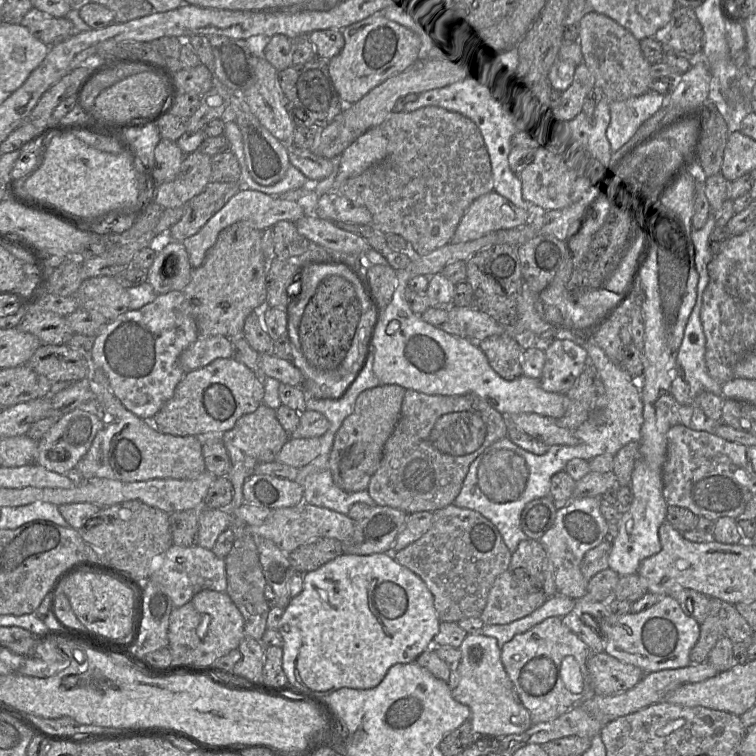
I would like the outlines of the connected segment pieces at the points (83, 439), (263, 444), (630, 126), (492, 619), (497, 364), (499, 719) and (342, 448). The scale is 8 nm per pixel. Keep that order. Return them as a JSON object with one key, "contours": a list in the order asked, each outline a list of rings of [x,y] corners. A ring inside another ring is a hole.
{"contours":[[[[75,408],[59,416],[52,427],[37,441],[35,464],[65,475],[74,469],[90,449],[93,440],[103,427],[103,421],[89,410]]],[[[261,404],[254,412],[240,417],[231,430],[221,435],[231,461],[231,470],[228,475],[233,486],[233,499],[229,506],[231,515],[233,515],[233,510],[244,501],[243,484],[245,480],[253,474],[257,465],[276,460],[276,456],[289,437],[290,435],[279,423],[276,411],[264,404]]],[[[650,91],[641,96],[610,102],[611,120],[607,129],[610,143],[619,149],[647,119],[663,108],[665,95]]],[[[509,569],[491,587],[480,616],[483,624],[504,625],[528,616],[542,606],[548,596],[542,590],[526,590]]],[[[507,334],[487,337],[478,343],[491,367],[505,380],[522,376],[521,360],[523,349]]],[[[467,634],[460,646],[461,661],[456,672],[451,672],[448,685],[453,698],[471,710],[471,725],[475,733],[475,741],[482,737],[503,737],[521,734],[532,726],[531,715],[521,703],[514,686],[509,679],[501,661],[501,648],[493,637],[484,634]]],[[[381,384],[357,397],[352,413],[338,429],[331,453],[329,469],[336,486],[345,492],[367,490],[370,479],[379,467],[383,448],[398,422],[406,389],[399,385]]]]}

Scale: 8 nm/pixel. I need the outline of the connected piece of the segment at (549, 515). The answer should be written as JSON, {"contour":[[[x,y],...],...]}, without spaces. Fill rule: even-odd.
{"contour":[[[550,497],[531,501],[523,509],[520,525],[528,539],[538,540],[553,526],[557,507]]]}

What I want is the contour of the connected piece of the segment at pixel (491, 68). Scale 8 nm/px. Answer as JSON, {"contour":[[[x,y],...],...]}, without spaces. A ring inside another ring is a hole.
{"contour":[[[512,51],[481,68],[459,75],[443,87],[407,95],[404,99],[411,102],[405,104],[403,111],[412,112],[427,106],[437,106],[472,120],[479,128],[489,153],[493,190],[516,206],[528,209],[529,204],[523,198],[522,183],[519,176],[511,170],[508,159],[516,129],[512,115],[514,76],[515,51]]]}

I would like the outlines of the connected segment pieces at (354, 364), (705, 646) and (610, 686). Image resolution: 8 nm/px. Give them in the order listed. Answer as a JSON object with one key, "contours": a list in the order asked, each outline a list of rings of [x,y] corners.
{"contours":[[[[363,325],[360,326],[360,331],[357,331],[355,338],[355,347],[350,358],[345,359],[342,364],[342,369],[338,373],[320,372],[313,368],[304,358],[301,345],[299,343],[298,349],[292,351],[292,363],[301,371],[304,381],[302,388],[309,396],[318,399],[338,399],[344,395],[350,385],[357,378],[362,370],[369,353],[372,352],[372,338],[363,330]]],[[[710,598],[709,612],[700,624],[700,636],[690,652],[690,662],[700,664],[707,661],[715,644],[722,638],[729,638],[733,643],[752,638],[753,630],[736,610],[734,605]]],[[[604,651],[591,655],[587,667],[593,693],[597,695],[608,696],[625,692],[635,687],[645,676],[640,668],[624,663]]]]}

